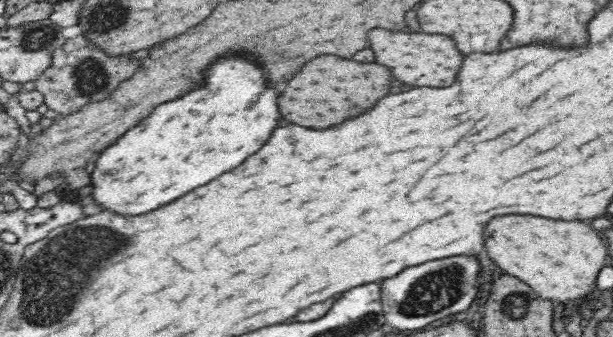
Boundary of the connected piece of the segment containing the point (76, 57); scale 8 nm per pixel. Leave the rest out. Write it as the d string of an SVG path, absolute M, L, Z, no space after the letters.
M79 34L66 40L63 46L53 52L51 67L42 71L31 83L30 88L44 94L44 103L51 111L62 117L77 113L87 103L99 103L109 99L117 91L121 81L131 79L139 67L135 61L129 61L131 54L112 56L105 54L97 44L91 44L87 34Z

